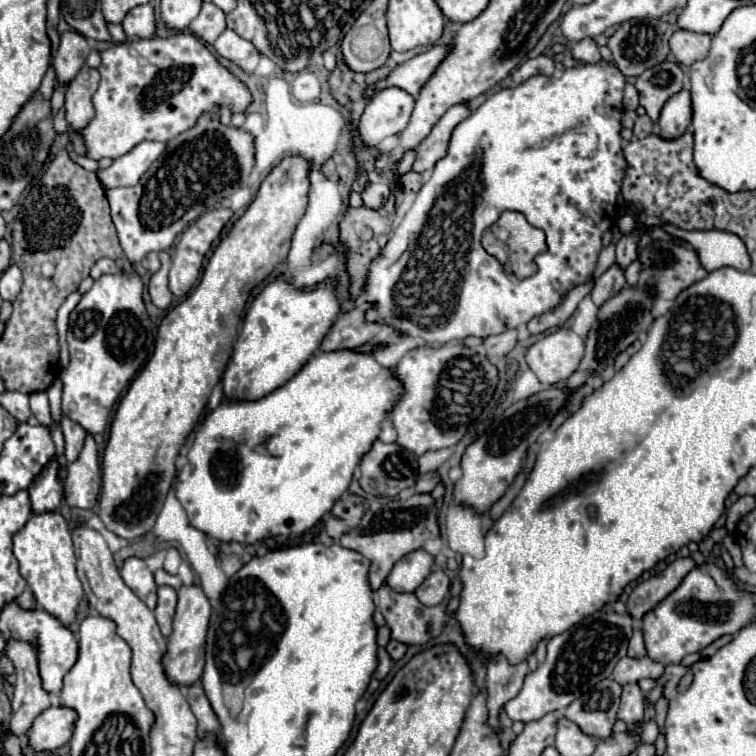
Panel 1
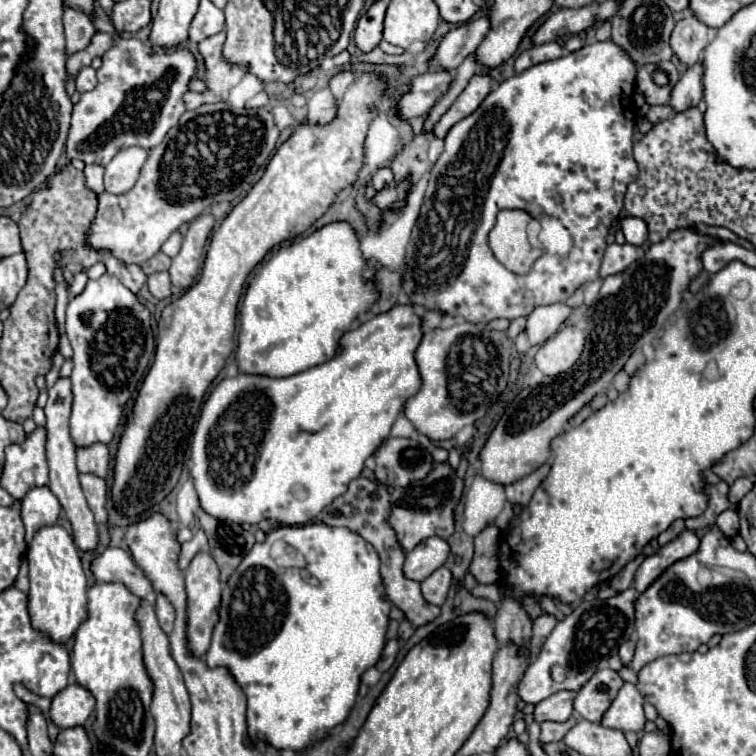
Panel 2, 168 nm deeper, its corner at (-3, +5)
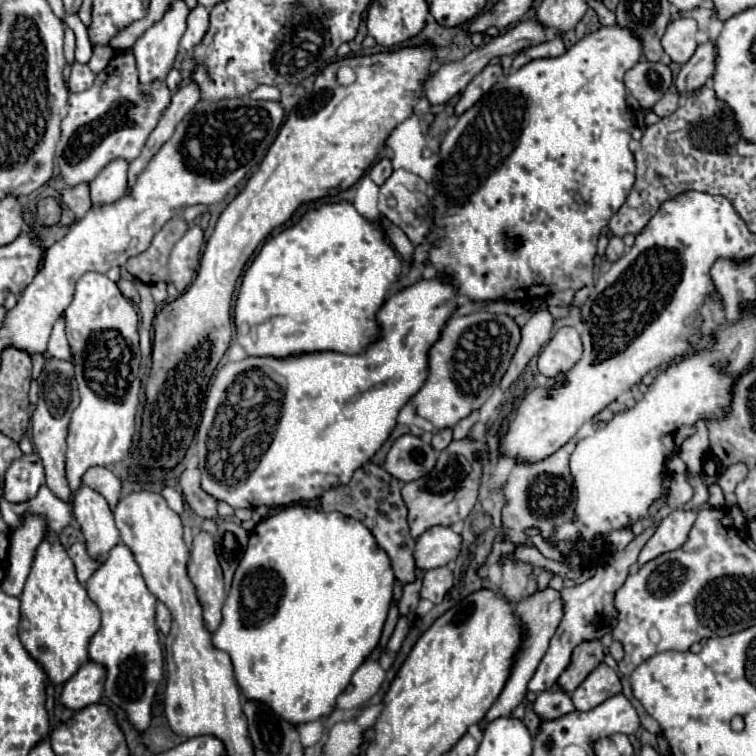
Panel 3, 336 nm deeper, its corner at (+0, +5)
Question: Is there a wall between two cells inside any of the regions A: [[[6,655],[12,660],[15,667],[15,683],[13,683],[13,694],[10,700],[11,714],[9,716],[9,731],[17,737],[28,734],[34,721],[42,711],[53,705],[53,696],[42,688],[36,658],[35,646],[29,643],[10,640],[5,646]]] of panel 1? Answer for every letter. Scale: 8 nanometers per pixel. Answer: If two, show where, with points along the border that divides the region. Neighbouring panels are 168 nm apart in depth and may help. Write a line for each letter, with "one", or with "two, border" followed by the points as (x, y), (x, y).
A: one

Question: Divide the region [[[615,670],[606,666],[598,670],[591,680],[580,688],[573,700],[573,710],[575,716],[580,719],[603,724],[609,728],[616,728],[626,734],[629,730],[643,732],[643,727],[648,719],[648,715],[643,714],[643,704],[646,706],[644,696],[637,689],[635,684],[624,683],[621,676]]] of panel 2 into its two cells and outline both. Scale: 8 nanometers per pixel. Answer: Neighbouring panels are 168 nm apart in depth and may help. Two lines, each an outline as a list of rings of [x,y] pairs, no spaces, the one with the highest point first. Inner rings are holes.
[[[606,666],[580,688],[573,700],[575,716],[588,722],[601,723],[624,681],[615,670]]]
[[[624,683],[611,707],[605,712],[600,724],[609,728],[616,728],[626,734],[629,730],[643,732],[648,715],[643,714],[643,704],[646,706],[644,696],[635,684]]]

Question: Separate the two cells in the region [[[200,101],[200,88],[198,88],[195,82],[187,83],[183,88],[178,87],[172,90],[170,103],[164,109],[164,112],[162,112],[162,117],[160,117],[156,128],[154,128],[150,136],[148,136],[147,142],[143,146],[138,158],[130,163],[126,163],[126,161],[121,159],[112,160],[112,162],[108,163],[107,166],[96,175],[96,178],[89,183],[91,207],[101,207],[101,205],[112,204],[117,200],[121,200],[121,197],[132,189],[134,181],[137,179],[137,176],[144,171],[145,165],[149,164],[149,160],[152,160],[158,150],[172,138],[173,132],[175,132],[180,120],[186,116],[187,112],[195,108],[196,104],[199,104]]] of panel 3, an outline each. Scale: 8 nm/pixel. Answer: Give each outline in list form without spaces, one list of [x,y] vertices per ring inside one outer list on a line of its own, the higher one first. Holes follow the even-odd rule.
[[[195,82],[187,83],[183,88],[178,87],[172,90],[170,103],[162,112],[162,117],[160,117],[156,128],[148,136],[138,158],[129,163],[127,172],[128,191],[132,189],[137,176],[144,171],[145,165],[149,164],[149,160],[152,160],[158,150],[172,138],[180,120],[186,116],[187,112],[195,108],[200,101],[200,88]]]
[[[121,159],[112,160],[89,183],[91,207],[112,204],[126,195],[129,163]]]

